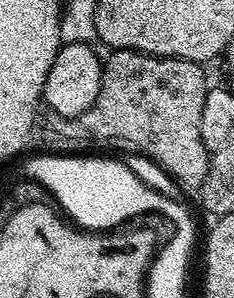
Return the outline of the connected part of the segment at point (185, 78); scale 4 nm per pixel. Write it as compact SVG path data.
M114 49L102 62L104 74L98 87L98 99L80 117L63 117L49 112L48 125L64 141L89 141L92 145L109 145L121 149L124 155L139 155L153 161L163 172L170 174L181 191L198 191L208 174L210 154L206 143L202 143L202 103L210 82L195 61L177 57L155 57L129 49Z

